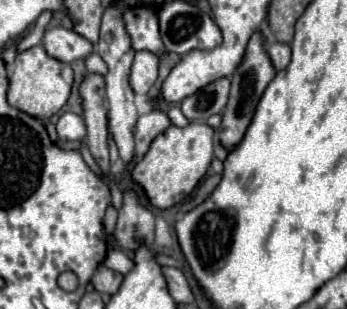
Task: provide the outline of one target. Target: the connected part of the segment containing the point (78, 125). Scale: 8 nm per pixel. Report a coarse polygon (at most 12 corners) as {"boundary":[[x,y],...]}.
{"boundary":[[70,111],[56,123],[60,141],[84,141],[86,125]]}

